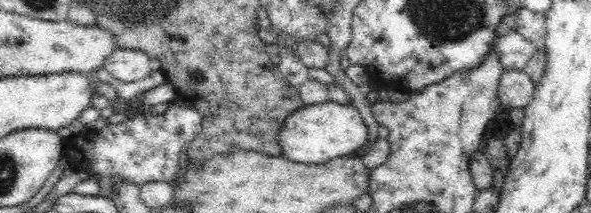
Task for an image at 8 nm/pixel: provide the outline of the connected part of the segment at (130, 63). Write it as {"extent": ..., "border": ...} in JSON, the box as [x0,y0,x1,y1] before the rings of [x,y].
{"extent":[104,48,151,82],"border":[[[115,48],[105,58],[104,68],[121,82],[137,82],[151,74],[151,58],[141,50]]]}

